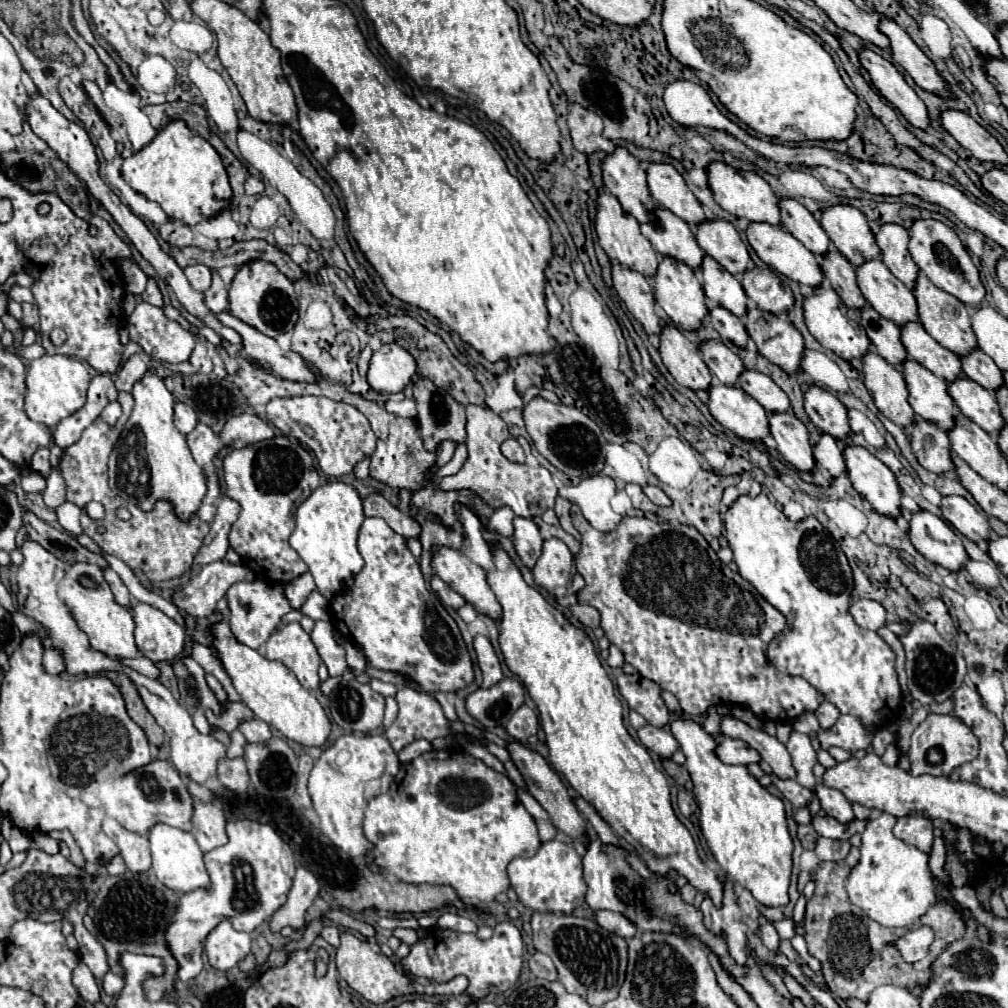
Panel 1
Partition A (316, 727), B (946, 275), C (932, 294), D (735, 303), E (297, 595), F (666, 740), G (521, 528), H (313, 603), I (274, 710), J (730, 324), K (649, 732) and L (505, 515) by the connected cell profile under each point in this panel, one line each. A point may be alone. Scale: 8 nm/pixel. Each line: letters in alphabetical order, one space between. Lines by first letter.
A I
B
C
D
E
F K
G
H
J
L

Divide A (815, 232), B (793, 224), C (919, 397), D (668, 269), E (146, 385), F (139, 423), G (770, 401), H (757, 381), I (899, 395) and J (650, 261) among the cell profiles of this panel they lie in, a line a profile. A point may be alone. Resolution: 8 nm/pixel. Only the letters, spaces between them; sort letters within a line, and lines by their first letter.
A B
C
D
E F
G H
I
J

